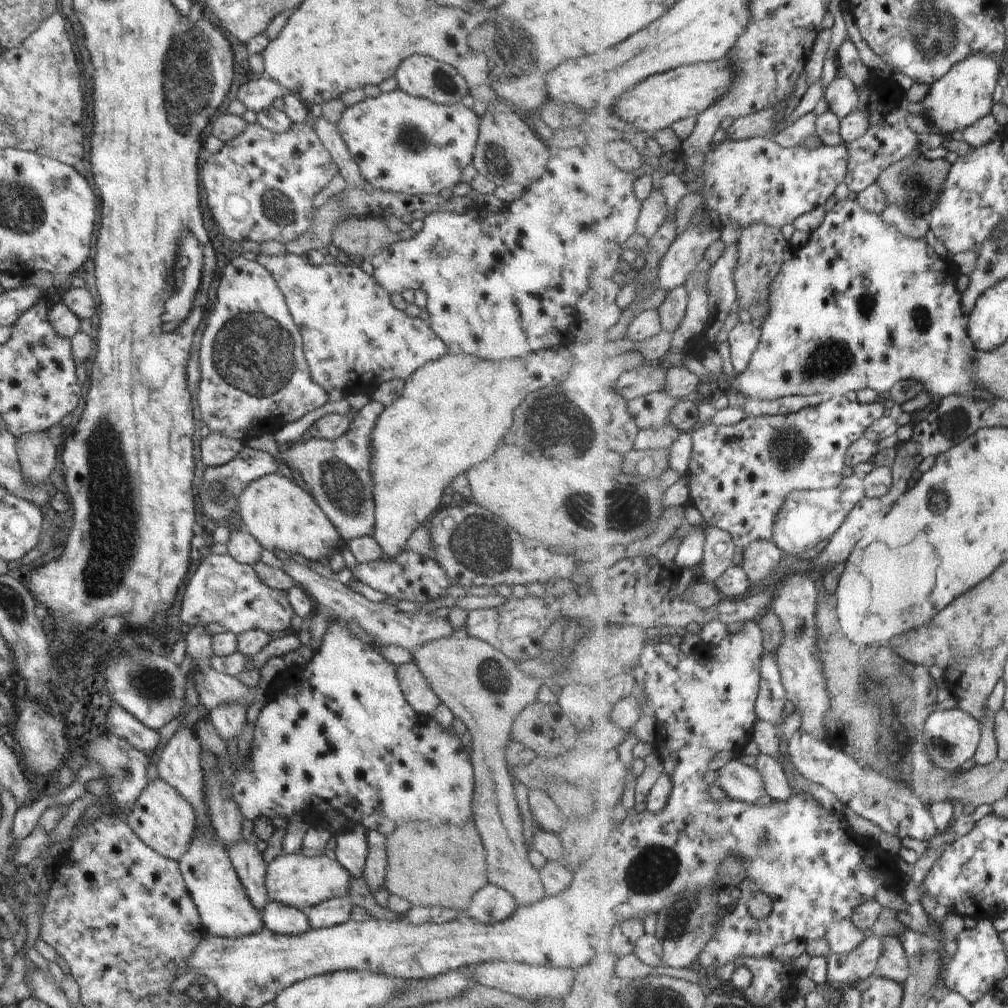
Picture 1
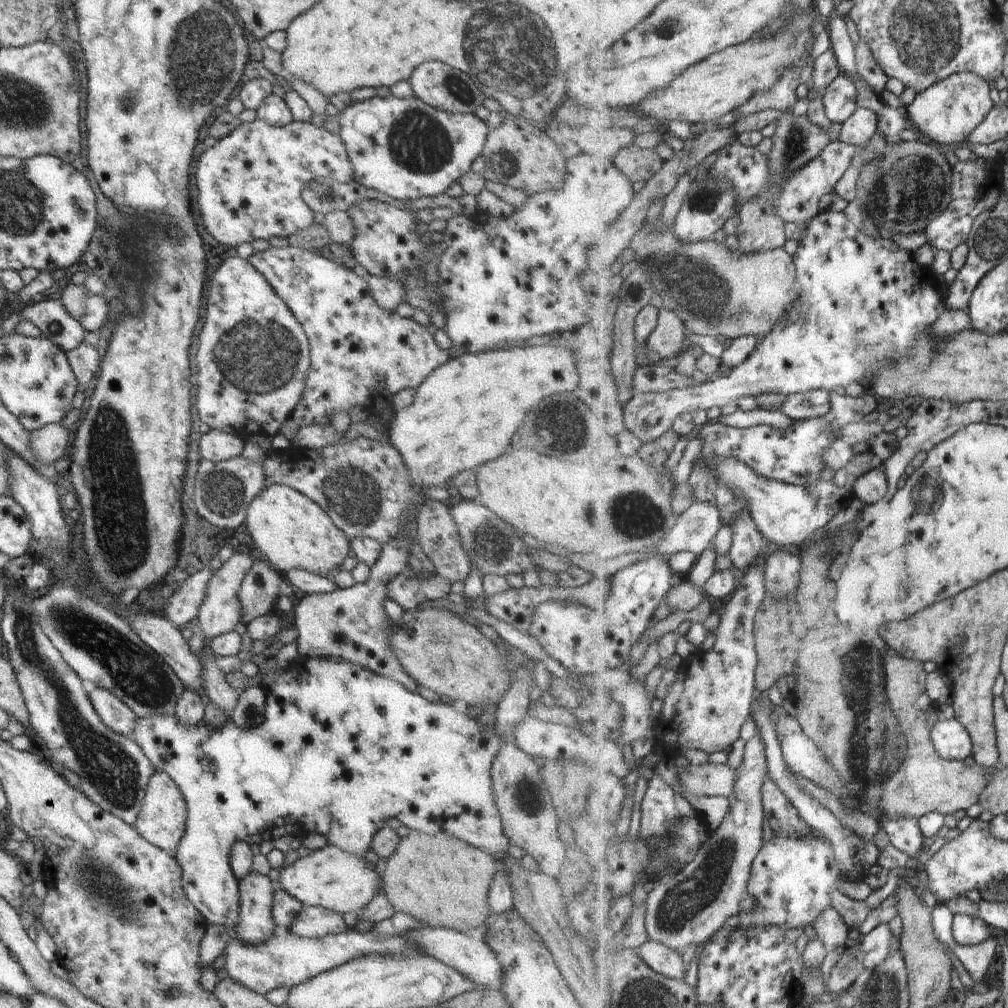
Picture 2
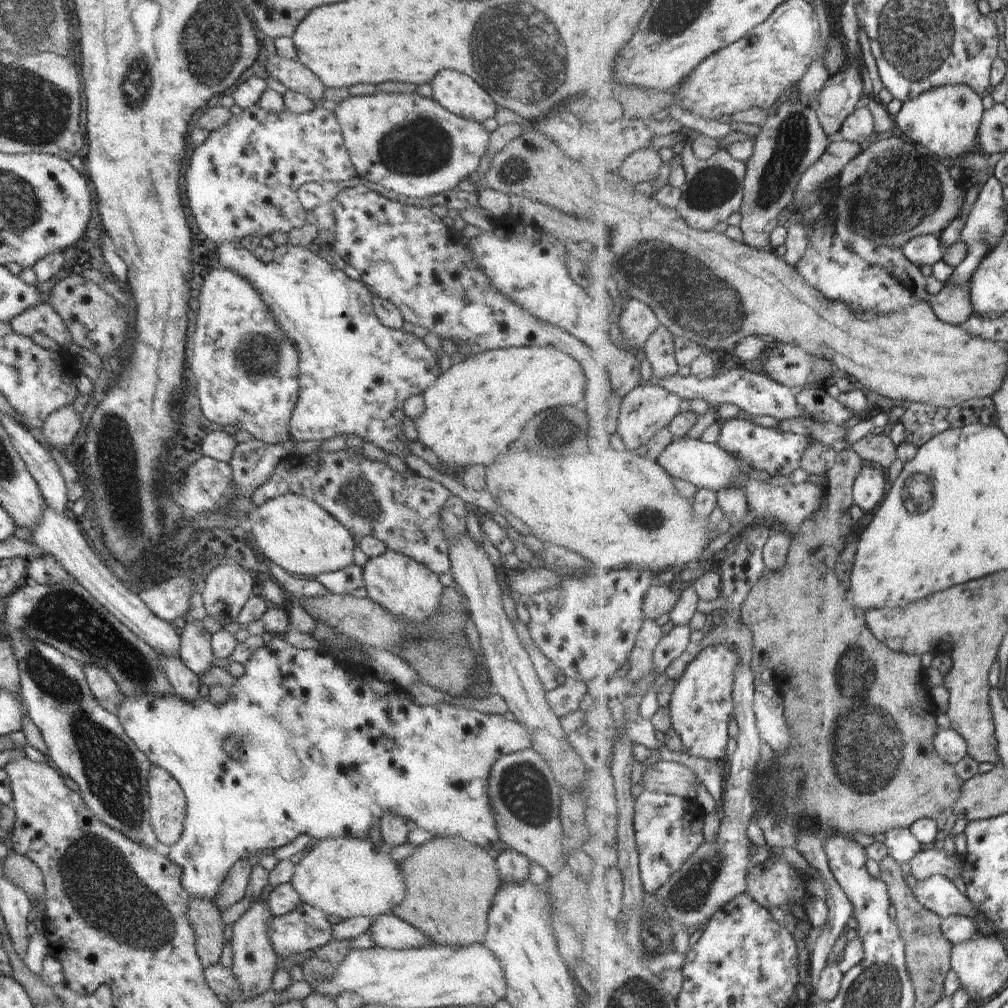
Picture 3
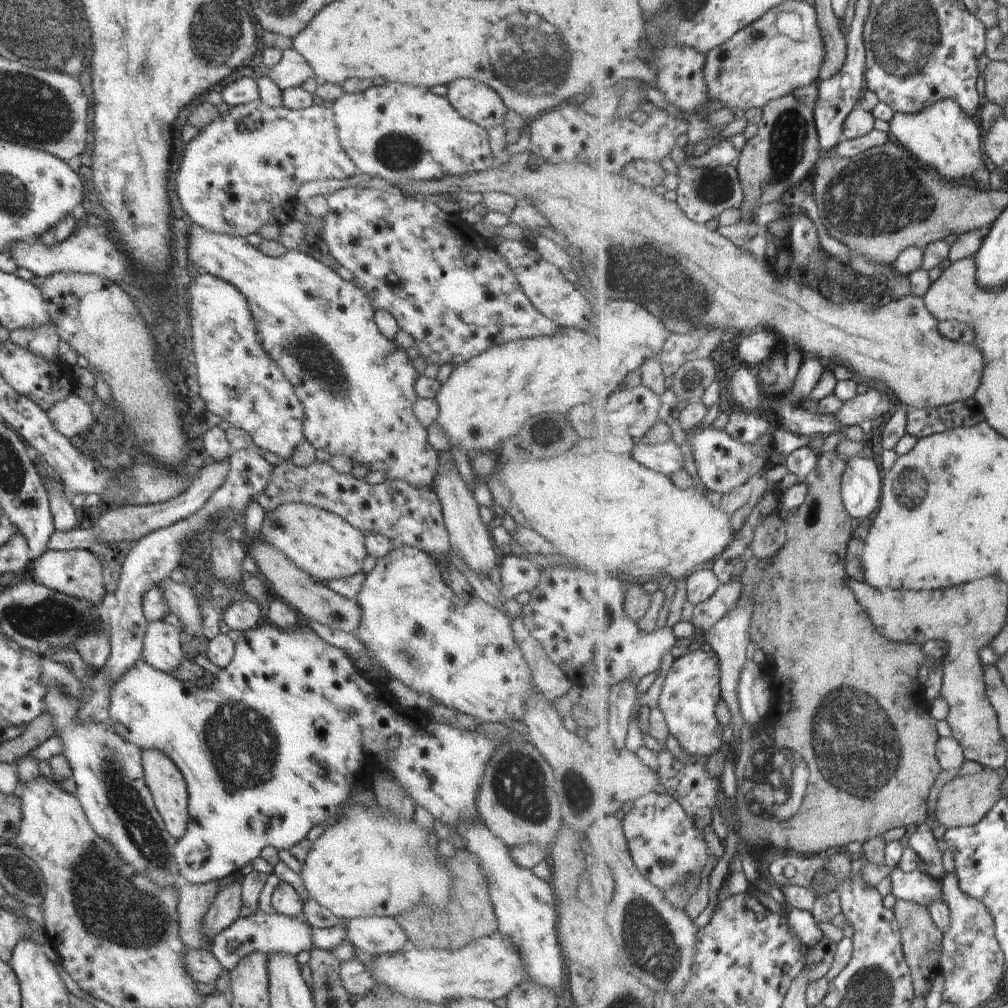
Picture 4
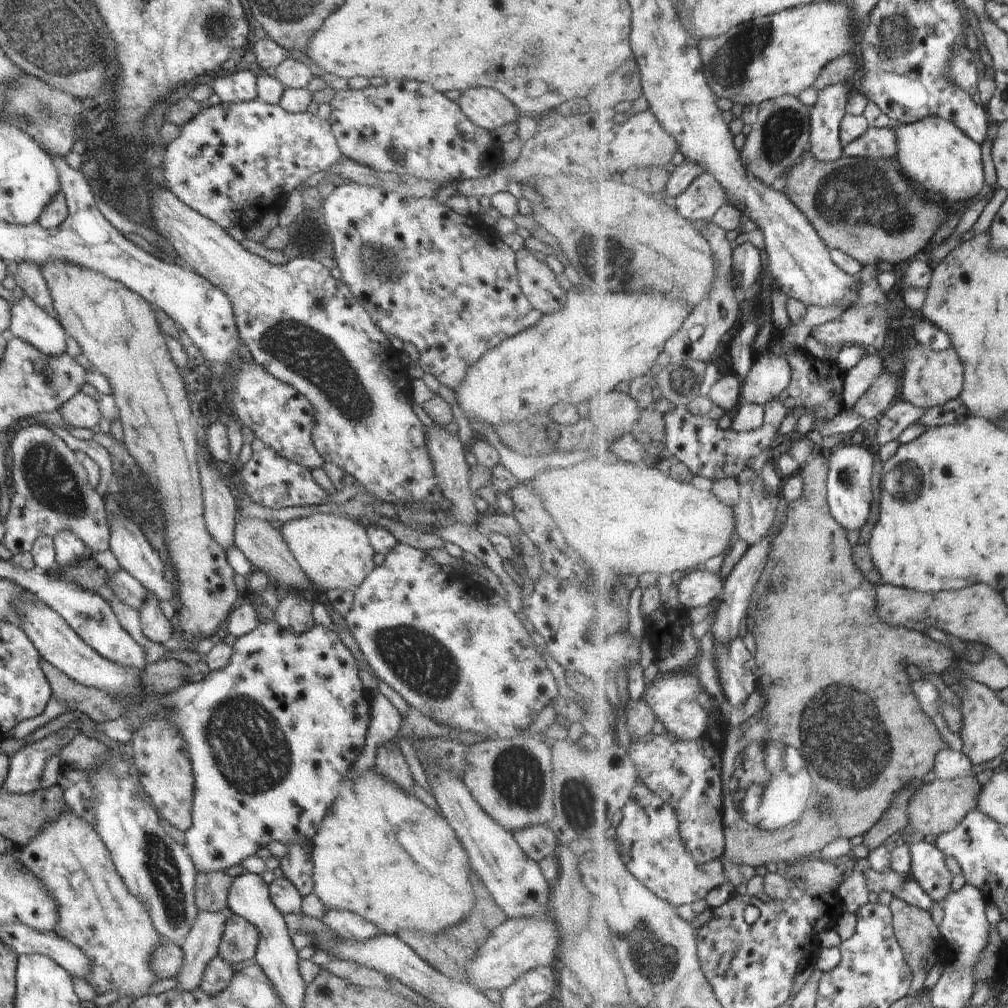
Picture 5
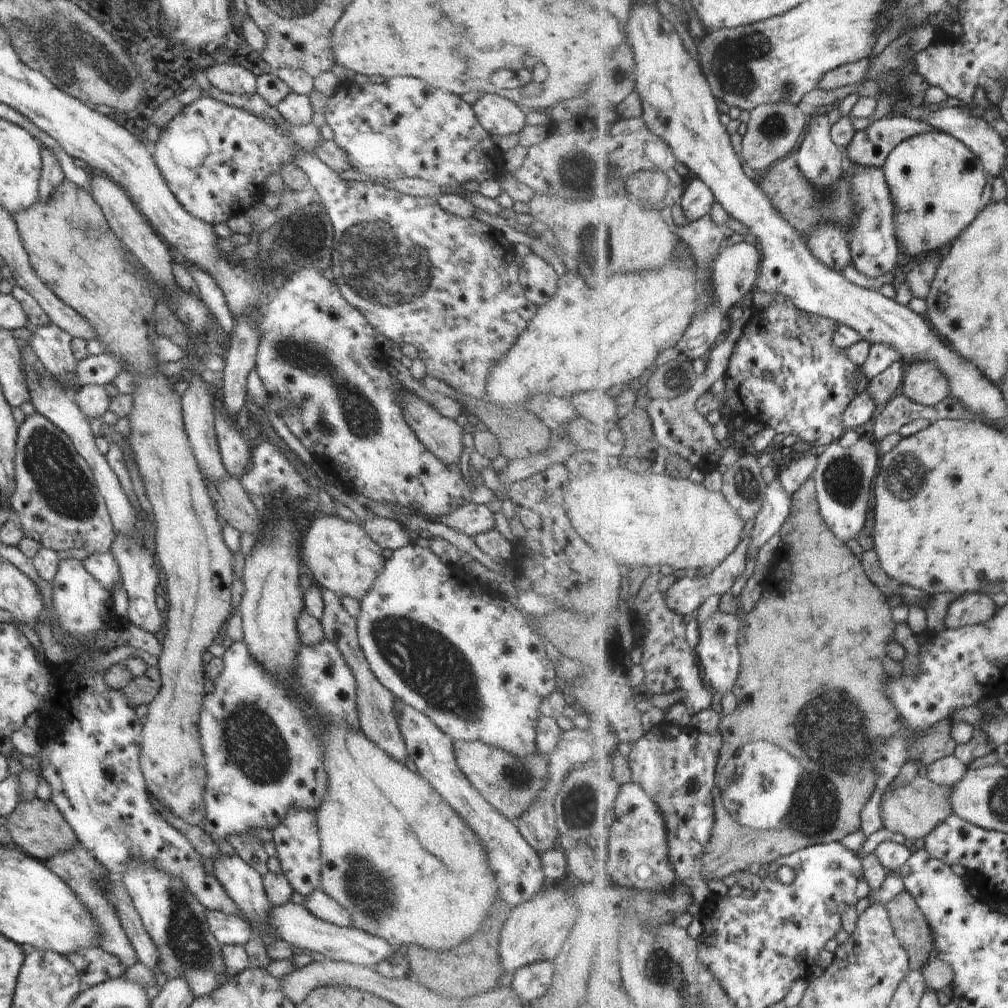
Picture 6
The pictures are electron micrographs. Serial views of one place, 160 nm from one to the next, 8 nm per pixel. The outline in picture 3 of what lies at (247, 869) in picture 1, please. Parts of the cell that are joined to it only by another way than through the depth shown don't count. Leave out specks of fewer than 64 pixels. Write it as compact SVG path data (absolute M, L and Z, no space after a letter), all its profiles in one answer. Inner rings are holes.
M259 897L253 901L251 907L232 926L233 934L230 944L233 963L231 971L234 973L241 993L246 999L255 999L272 988L272 978L279 962L273 944L267 935L267 928L272 916L266 912L266 906Z

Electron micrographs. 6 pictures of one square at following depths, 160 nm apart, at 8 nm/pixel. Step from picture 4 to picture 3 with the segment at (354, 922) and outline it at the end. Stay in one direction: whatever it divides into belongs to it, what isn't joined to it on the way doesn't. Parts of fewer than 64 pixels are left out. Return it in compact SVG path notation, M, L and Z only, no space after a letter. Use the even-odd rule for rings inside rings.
M392 912L376 917L367 933L374 946L385 949L414 949L436 944L420 929L414 928Z

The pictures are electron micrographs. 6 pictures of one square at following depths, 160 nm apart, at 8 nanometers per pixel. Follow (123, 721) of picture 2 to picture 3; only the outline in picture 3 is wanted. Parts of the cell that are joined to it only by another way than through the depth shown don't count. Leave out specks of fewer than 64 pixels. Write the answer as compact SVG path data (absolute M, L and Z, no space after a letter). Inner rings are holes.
M84 663L82 668L94 698L96 698L106 710L110 710L112 713L116 712L122 694L119 686L112 680L108 671L100 669L99 666L96 666L94 663Z

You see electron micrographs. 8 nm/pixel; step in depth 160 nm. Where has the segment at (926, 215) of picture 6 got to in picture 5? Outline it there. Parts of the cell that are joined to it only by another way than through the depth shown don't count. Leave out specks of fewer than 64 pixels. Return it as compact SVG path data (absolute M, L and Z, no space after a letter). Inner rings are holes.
M929 116L917 123L892 122L899 134L898 158L903 172L924 193L941 194L948 204L974 203L989 192L981 144L972 140L956 123L944 117Z

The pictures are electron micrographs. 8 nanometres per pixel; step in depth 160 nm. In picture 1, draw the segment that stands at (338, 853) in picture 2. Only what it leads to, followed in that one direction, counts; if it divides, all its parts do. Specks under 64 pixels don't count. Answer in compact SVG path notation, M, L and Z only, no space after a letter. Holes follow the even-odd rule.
M292 853L280 855L267 864L265 887L270 901L293 906L301 911L340 897L349 897L351 874L333 855L306 856Z

